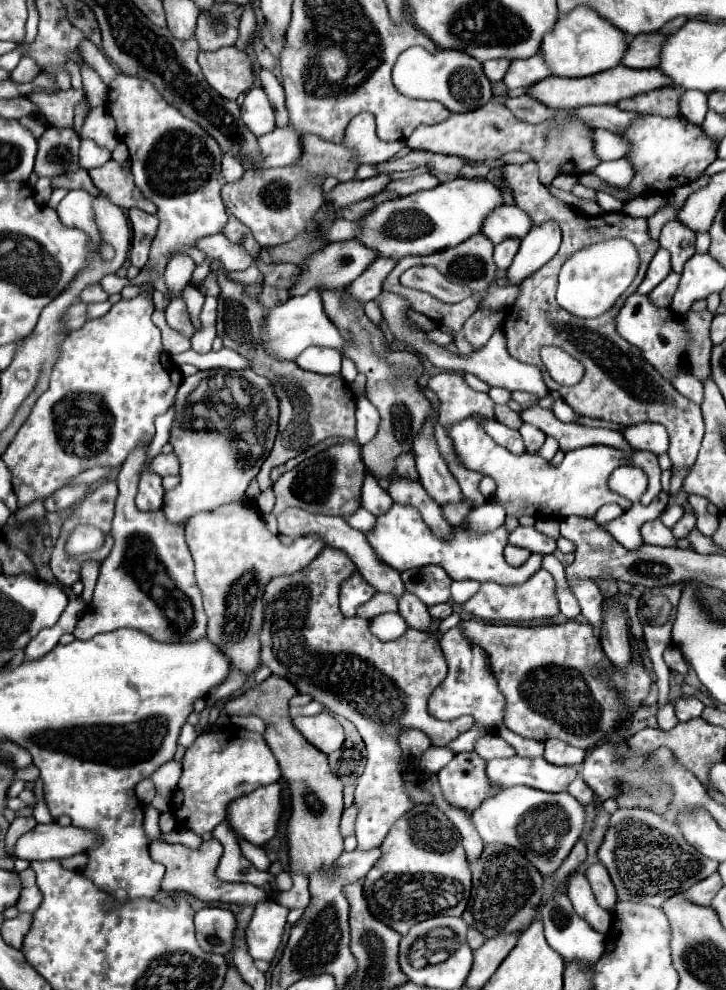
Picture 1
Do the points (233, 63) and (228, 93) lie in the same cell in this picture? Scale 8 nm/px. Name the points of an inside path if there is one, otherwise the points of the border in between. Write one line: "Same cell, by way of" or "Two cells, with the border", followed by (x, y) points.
Same cell, by way of (231, 78)

